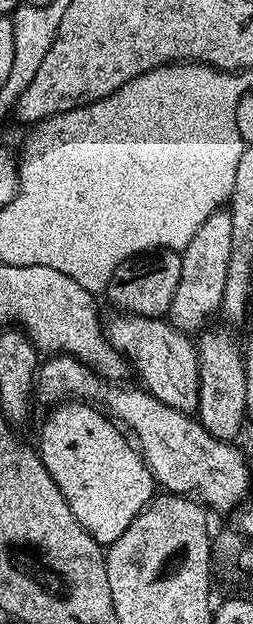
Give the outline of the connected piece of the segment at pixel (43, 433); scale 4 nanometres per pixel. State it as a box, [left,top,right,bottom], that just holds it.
[38,399,154,547]

